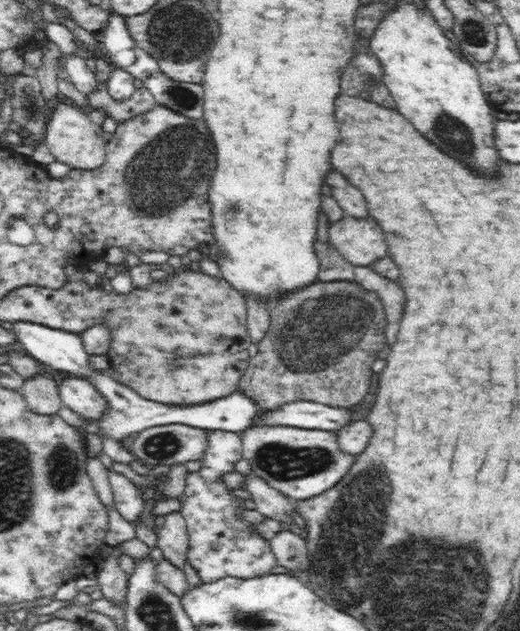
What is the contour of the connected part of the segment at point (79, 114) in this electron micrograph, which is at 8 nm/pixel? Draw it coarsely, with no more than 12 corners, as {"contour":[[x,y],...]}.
{"contour":[[55,103],[43,144],[58,162],[93,171],[103,129],[75,104]]}

